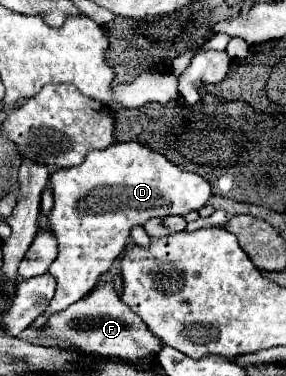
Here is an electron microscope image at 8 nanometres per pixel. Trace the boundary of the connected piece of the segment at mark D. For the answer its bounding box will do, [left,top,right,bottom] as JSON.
[33,141,211,327]

